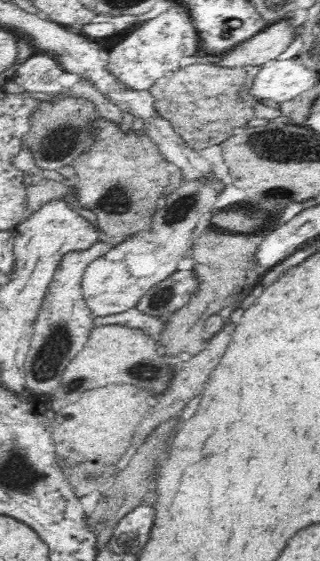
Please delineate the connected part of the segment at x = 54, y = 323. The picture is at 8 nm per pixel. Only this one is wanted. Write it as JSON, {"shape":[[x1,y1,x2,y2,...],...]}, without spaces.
{"shape":[[98,241,90,249,63,255,34,321,30,348,26,353,26,386,32,394,54,396,61,387,63,370,88,342,95,325,94,315,83,297,82,277,85,268,112,247,111,244]]}

